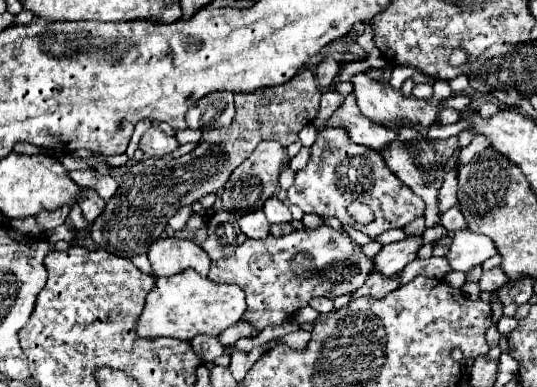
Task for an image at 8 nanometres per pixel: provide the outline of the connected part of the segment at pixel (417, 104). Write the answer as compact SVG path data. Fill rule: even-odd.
M356 74L356 76L352 76L352 84L354 84L356 104L358 104L360 112L362 112L368 120L372 120L372 122L376 122L376 124L382 124L382 126L386 126L386 128L392 128L392 130L400 130L400 128L404 126L404 124L402 124L404 120L408 120L408 122L412 122L412 124L418 124L418 126L422 126L422 128L430 128L430 126L438 120L438 112L440 112L438 104L440 104L440 100L444 100L444 98L448 98L448 96L452 94L450 84L444 80L437 80L437 82L435 82L434 96L432 96L430 102L418 100L418 98L414 98L414 96L404 98L404 96L400 94L400 90L394 90L394 88L390 88L388 84L380 84L378 80L368 78L366 74Z

